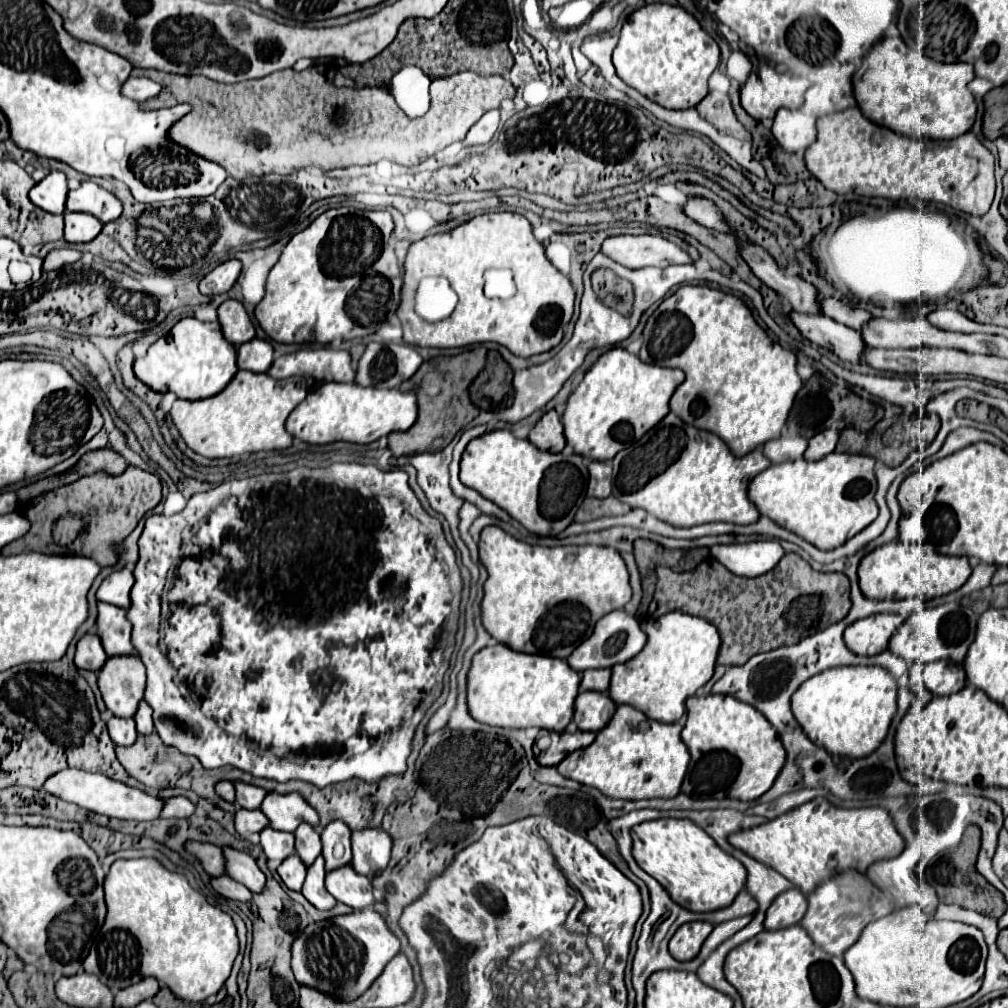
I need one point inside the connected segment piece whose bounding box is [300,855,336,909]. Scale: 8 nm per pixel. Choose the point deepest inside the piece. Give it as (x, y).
(313, 889)

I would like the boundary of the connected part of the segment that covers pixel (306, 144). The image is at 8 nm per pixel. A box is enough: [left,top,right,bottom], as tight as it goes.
[130,65,516,181]

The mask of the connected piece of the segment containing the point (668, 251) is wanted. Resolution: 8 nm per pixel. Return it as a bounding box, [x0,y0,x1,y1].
[600,235,692,267]

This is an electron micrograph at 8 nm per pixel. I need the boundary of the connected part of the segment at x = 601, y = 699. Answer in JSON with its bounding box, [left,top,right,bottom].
[574,693,616,731]

